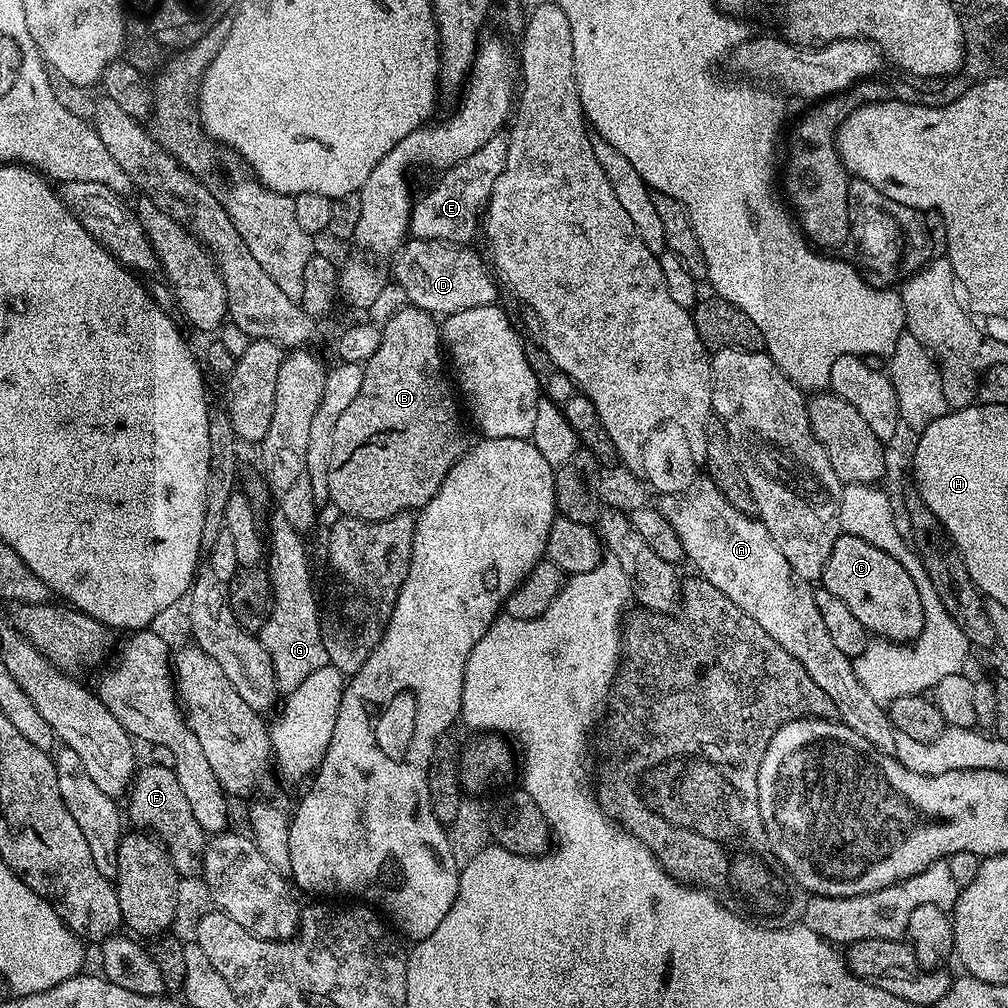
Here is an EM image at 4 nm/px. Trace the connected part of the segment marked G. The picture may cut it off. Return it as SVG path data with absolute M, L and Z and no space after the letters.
M273 511L272 532L266 536L266 571L272 583L272 613L258 634L270 654L276 686L281 693L298 689L310 674L328 664L326 646L320 629L321 609L316 608L316 592L312 589L312 572L308 569L305 537L279 512Z

